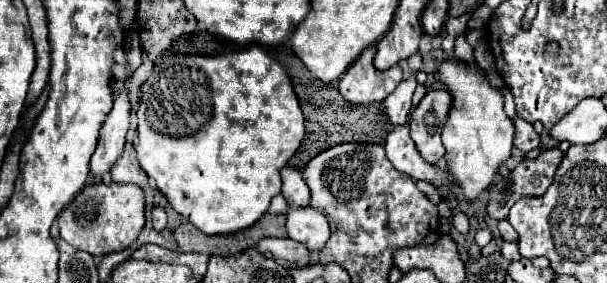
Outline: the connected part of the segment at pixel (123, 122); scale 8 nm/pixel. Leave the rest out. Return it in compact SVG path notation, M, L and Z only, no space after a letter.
M114 79L110 83L110 89L114 91L114 105L100 129L98 145L90 159L90 169L92 169L94 181L100 181L102 175L108 173L110 167L114 165L114 161L120 157L120 153L124 149L124 137L126 137L126 131L130 125L130 103L128 103L124 81Z

